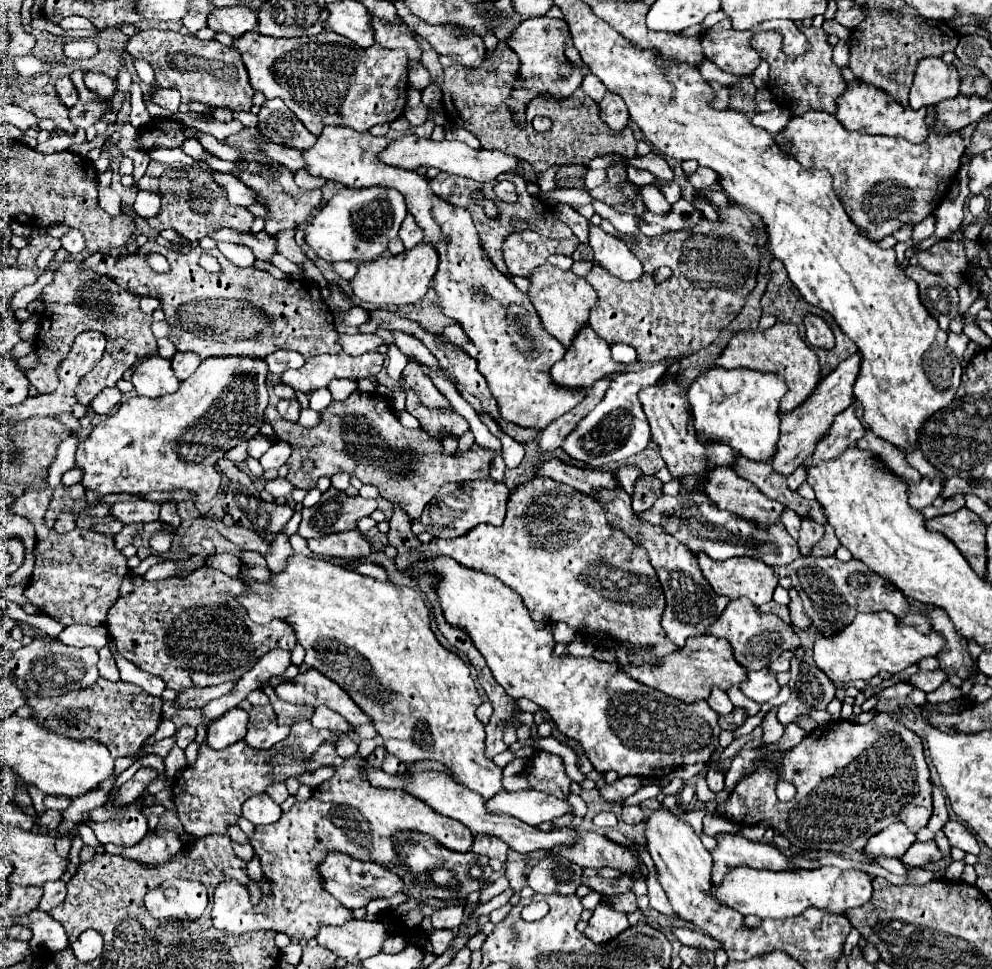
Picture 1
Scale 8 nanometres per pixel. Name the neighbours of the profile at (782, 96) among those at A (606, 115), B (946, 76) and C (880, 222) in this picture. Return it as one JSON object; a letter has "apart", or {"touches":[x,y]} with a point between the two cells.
{"A":"apart","B":"apart","C":{"touches":[814,110]}}

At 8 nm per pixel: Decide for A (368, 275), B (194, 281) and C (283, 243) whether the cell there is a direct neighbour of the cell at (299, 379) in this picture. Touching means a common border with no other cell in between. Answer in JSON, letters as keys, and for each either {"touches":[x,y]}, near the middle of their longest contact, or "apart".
{"A":"apart","B":{"touches":[324,353]},"C":"apart"}

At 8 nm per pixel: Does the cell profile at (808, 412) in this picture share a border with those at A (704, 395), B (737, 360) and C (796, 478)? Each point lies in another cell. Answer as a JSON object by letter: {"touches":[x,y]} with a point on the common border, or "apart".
{"A":{"touches":[778,438]},"B":{"touches":[804,398]},"C":{"touches":[796,468]}}

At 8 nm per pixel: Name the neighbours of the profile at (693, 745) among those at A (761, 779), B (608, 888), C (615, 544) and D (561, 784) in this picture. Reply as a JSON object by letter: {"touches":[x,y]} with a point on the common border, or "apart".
{"A":"apart","B":"apart","C":{"touches":[501,582]},"D":"apart"}

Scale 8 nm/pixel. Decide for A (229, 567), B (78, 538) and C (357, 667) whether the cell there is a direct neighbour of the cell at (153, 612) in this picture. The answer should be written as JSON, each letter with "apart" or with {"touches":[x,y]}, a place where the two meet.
{"A":{"touches":[221,571]},"B":{"touches":[108,611]},"C":{"touches":[256,622]}}

